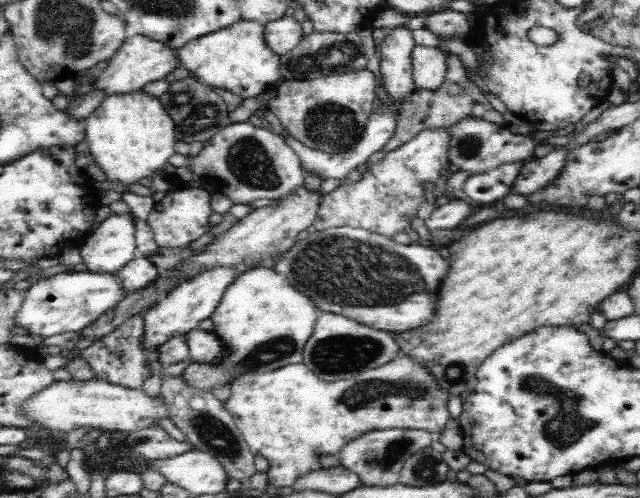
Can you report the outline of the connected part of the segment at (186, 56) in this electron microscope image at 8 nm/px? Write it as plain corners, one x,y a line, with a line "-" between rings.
243,19
231,23
229,27
189,41
176,53
190,77
211,88
224,88
243,99
259,96
283,81
280,57
265,44
264,24
256,21

